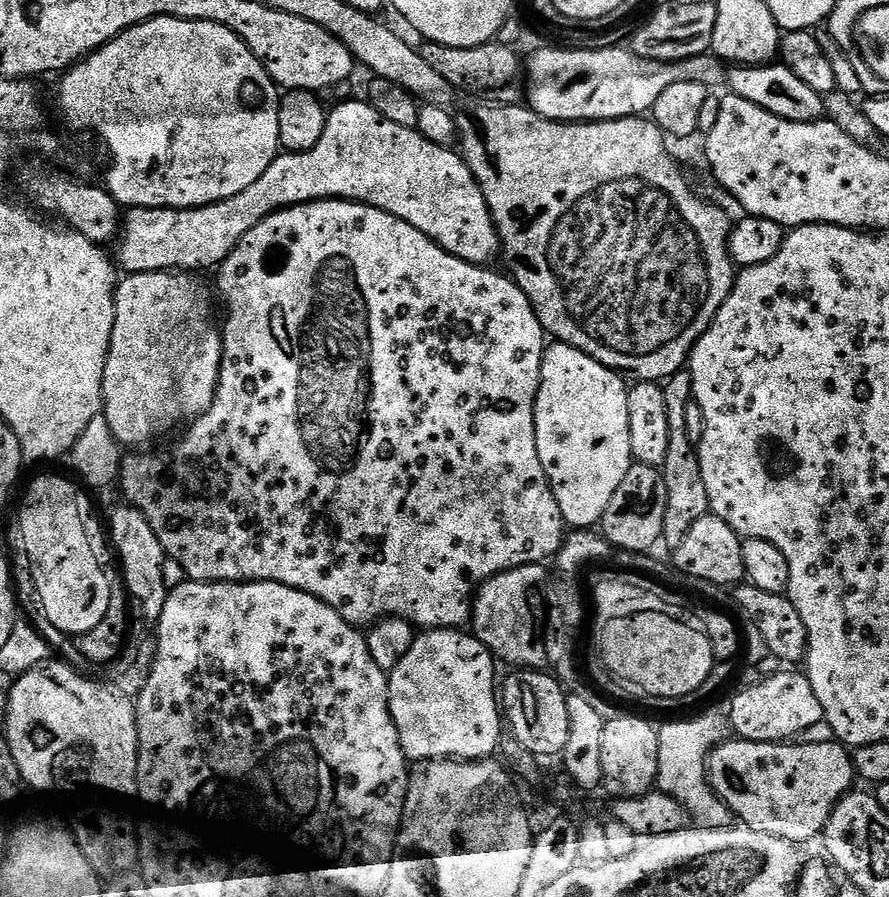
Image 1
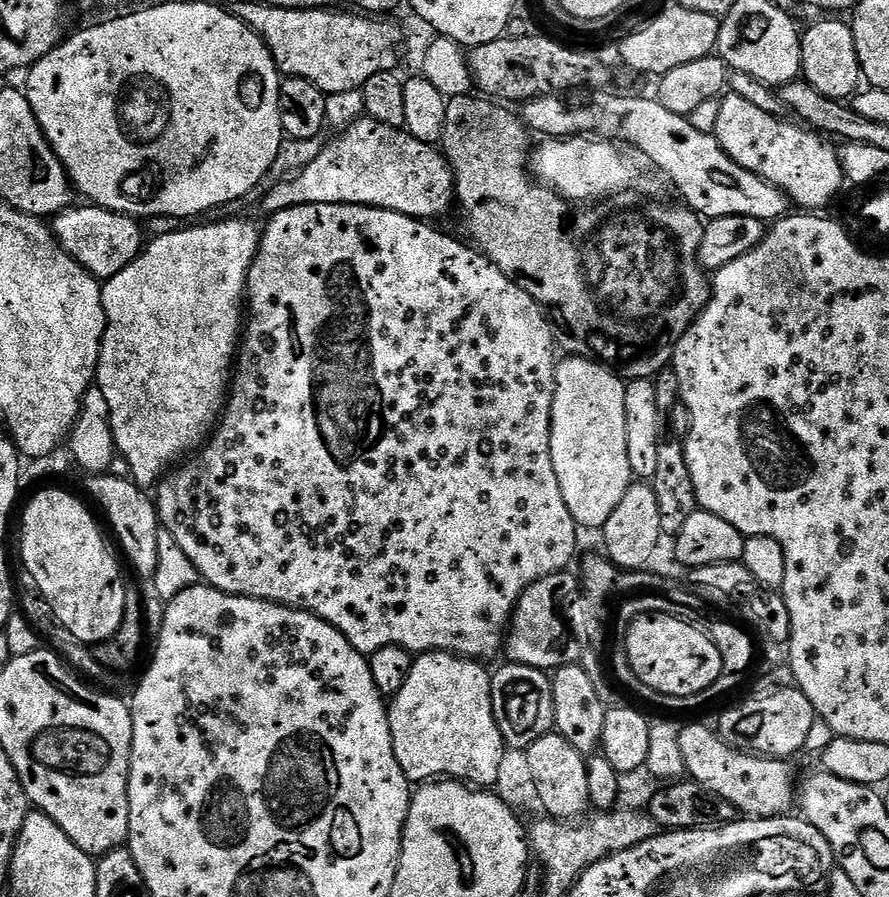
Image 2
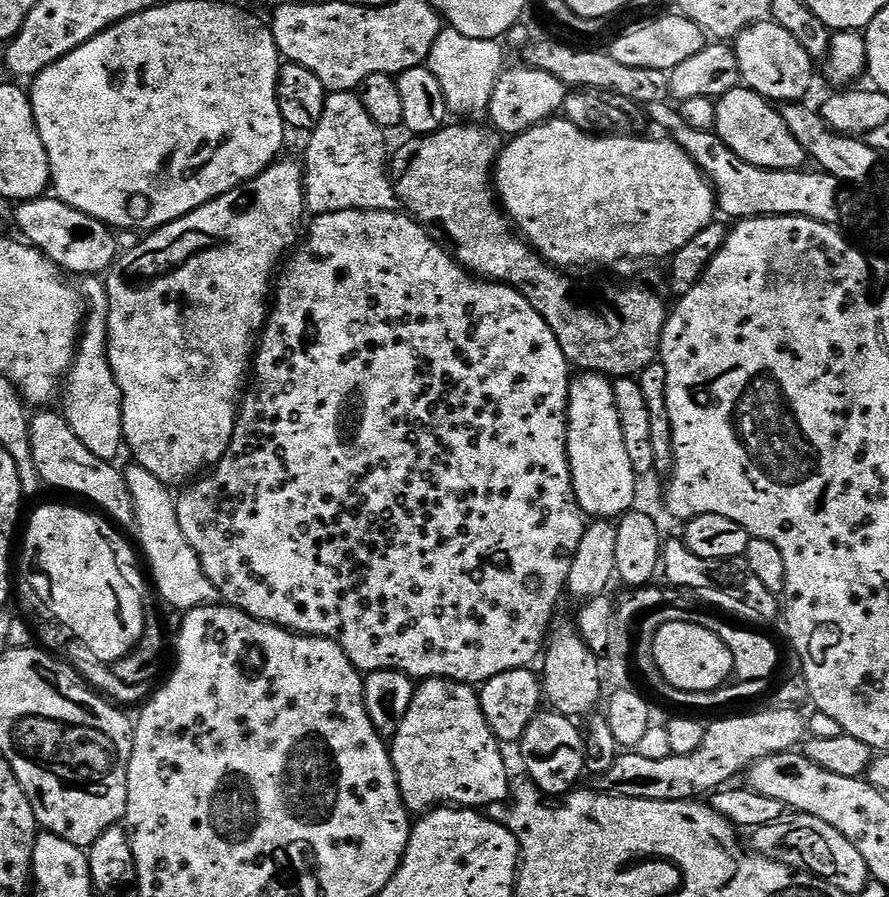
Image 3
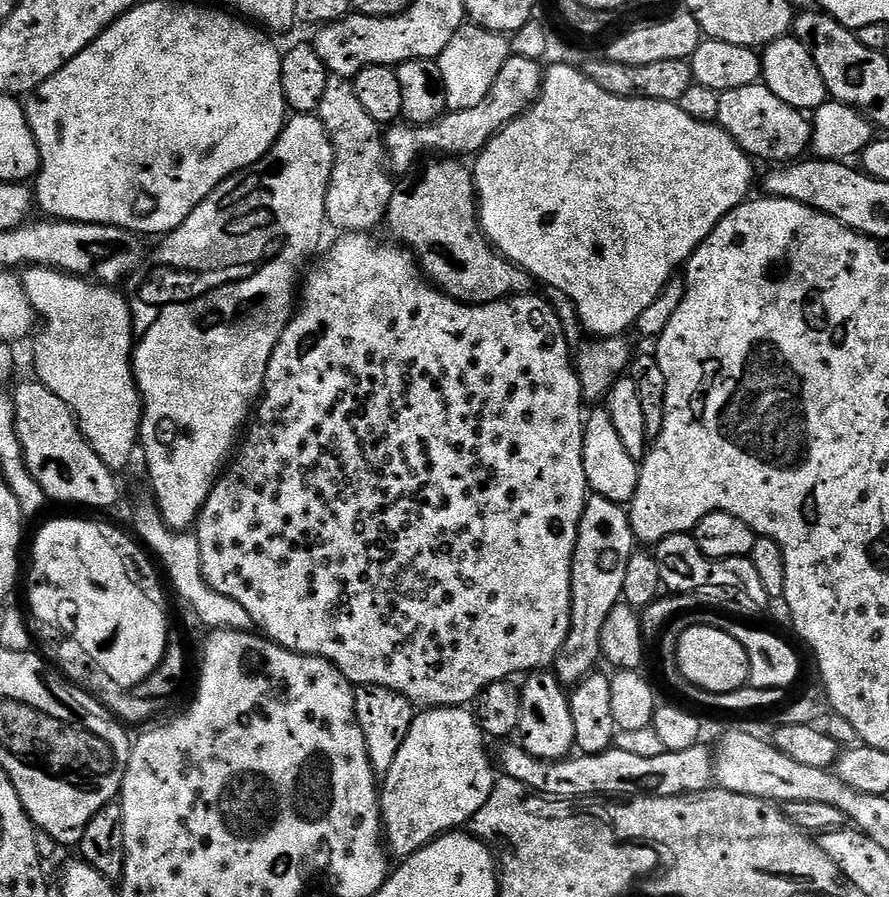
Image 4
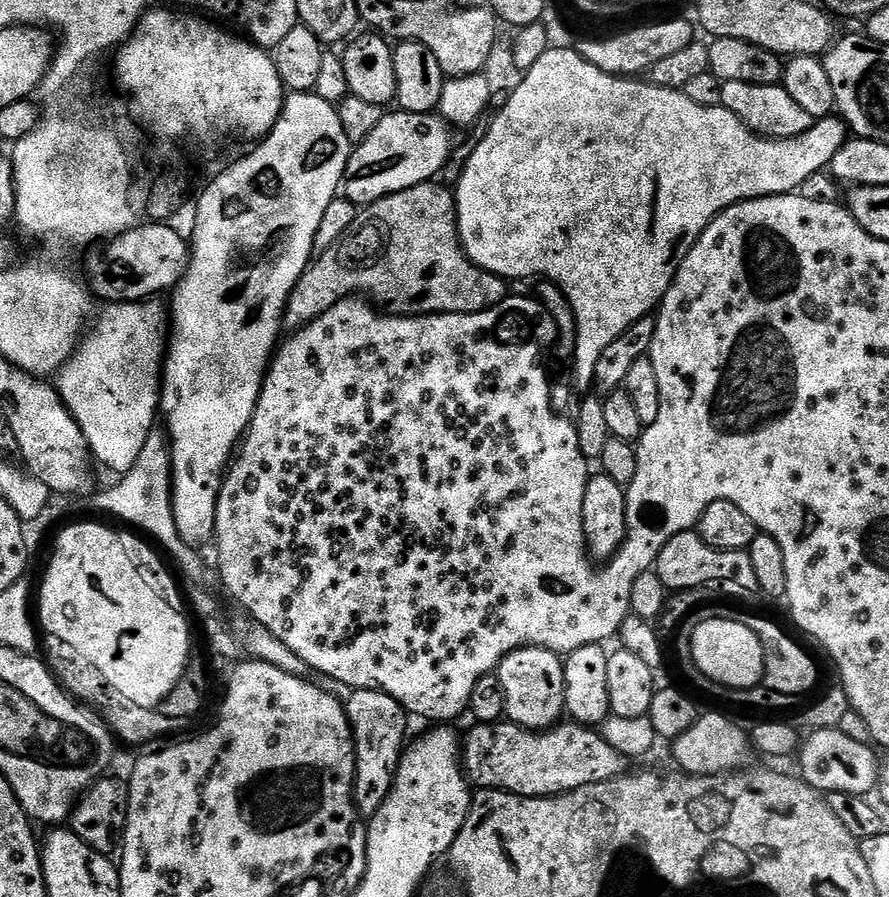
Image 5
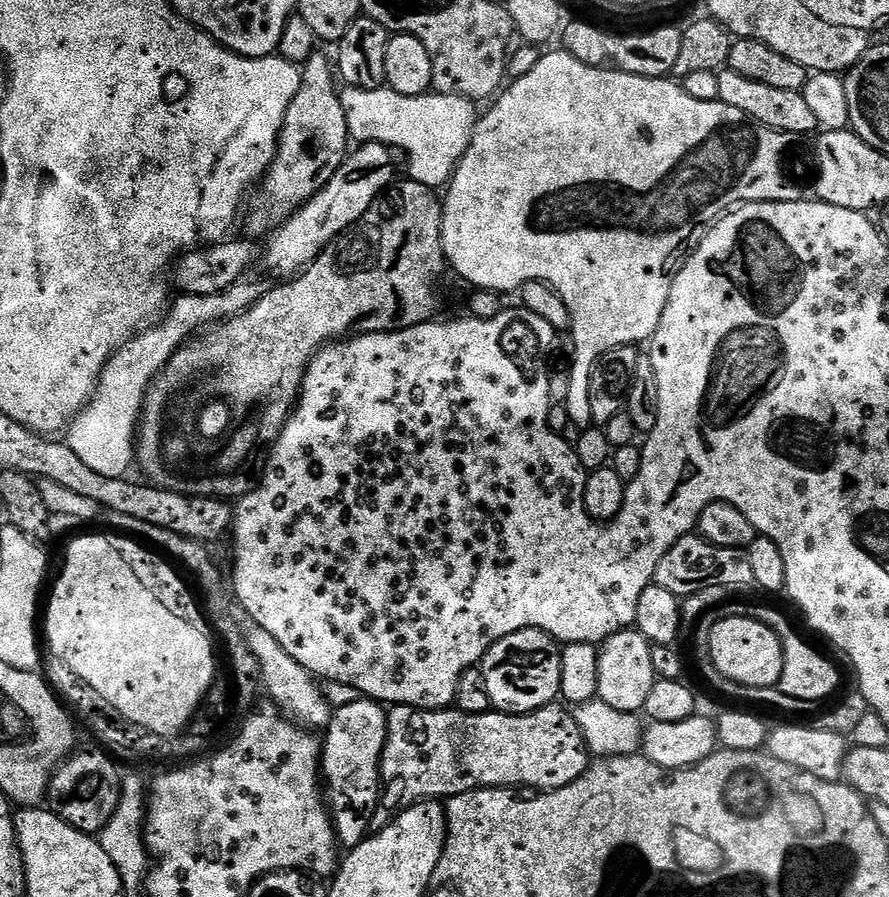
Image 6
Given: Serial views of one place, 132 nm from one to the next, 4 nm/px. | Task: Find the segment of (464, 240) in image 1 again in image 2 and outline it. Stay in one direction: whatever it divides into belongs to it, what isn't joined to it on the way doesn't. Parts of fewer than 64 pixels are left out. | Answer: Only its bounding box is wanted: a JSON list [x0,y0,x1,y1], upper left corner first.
[50,118,454,280]

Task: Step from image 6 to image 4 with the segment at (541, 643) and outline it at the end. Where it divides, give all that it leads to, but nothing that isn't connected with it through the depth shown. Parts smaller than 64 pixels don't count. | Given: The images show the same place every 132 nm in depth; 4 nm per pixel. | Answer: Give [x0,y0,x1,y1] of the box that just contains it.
[518,670,576,760]

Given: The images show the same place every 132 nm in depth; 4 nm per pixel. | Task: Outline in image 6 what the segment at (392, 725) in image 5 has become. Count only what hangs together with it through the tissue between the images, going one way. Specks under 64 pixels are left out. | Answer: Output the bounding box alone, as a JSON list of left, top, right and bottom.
[322,698,387,849]

